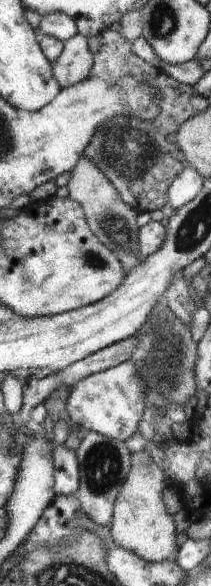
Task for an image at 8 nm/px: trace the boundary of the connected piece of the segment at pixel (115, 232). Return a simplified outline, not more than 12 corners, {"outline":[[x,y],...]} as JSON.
{"outline":[[85,156],[69,198],[123,271],[141,265],[138,213]]}

